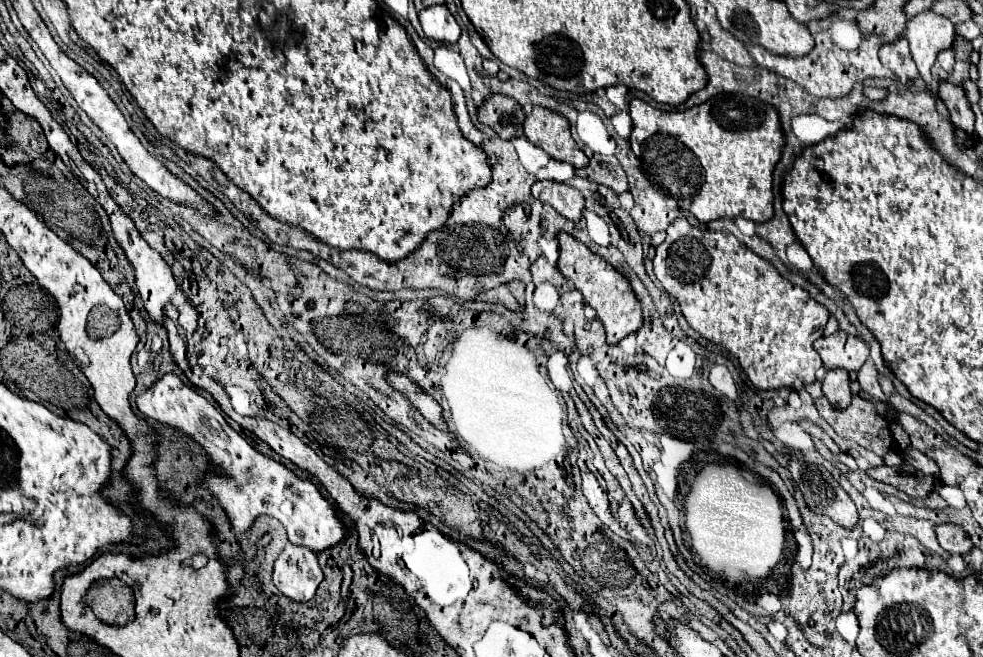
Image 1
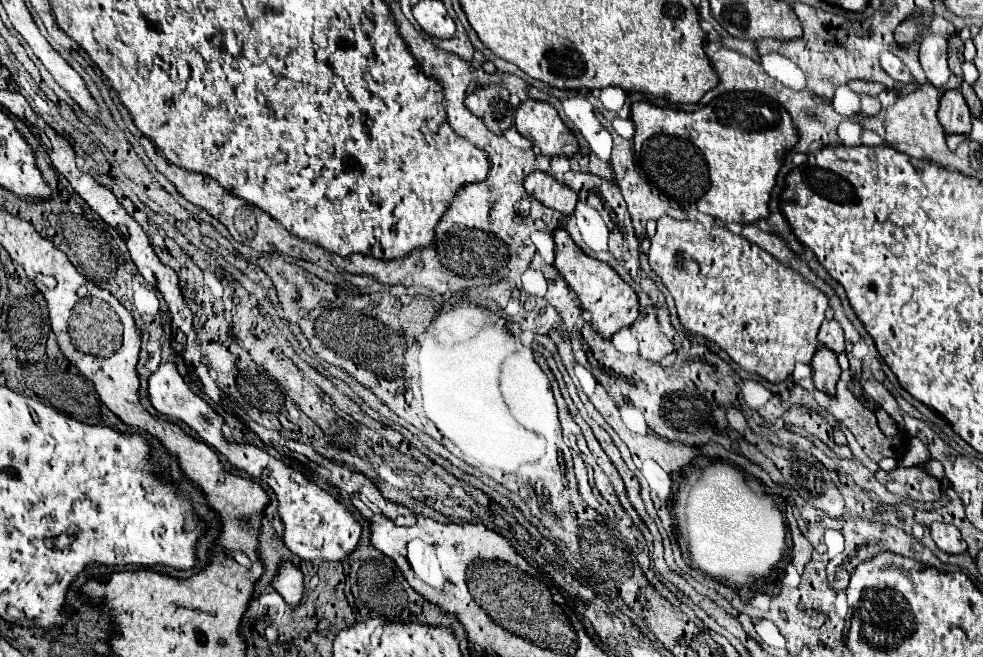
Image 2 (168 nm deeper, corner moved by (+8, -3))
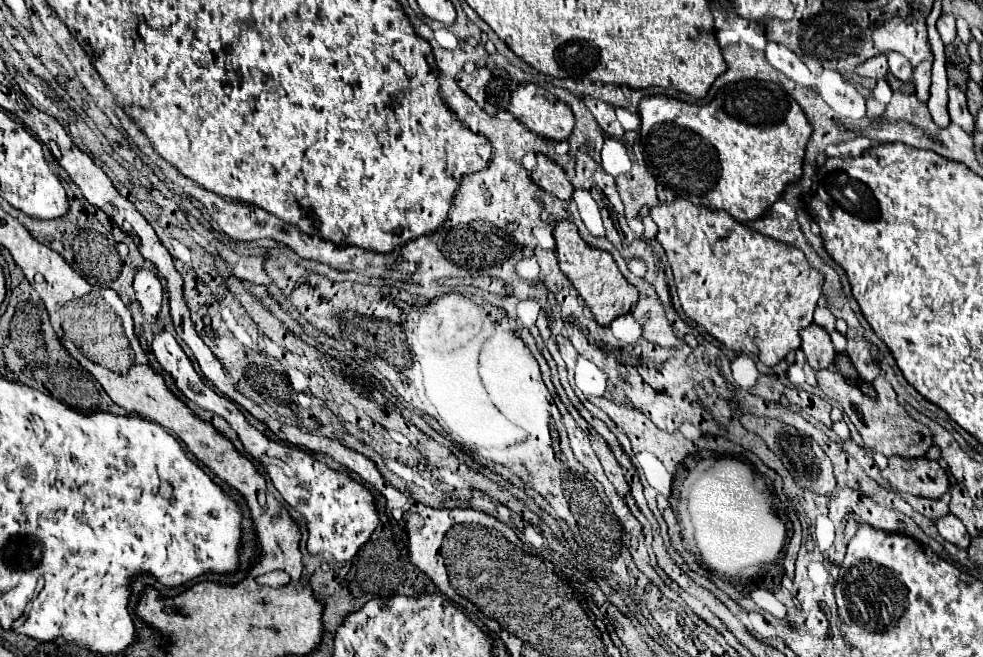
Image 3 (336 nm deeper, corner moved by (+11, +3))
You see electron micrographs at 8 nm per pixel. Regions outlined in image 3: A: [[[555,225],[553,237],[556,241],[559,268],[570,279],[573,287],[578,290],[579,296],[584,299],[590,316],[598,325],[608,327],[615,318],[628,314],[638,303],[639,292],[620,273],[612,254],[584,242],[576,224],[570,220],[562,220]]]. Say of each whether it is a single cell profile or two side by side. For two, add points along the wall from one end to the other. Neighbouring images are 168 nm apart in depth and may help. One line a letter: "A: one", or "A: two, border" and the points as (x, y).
A: one

